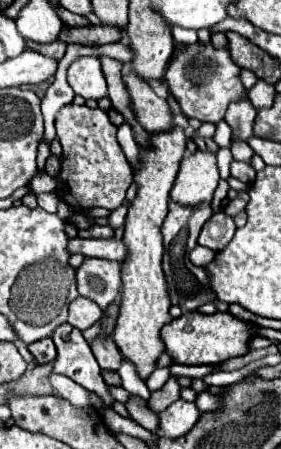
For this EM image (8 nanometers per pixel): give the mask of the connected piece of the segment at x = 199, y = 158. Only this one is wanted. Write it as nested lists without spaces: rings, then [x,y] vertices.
[[[196,151],[194,155],[186,155],[180,163],[180,171],[176,177],[176,183],[170,191],[170,199],[174,203],[180,203],[182,207],[196,207],[200,203],[210,203],[212,195],[218,187],[218,167],[216,167],[216,157],[212,153]]]

